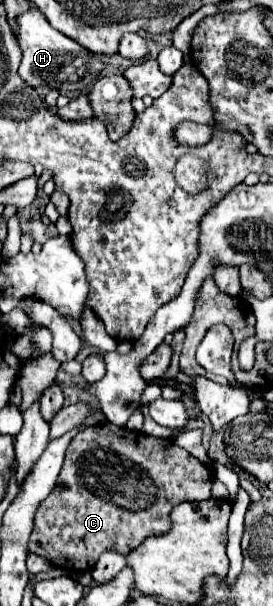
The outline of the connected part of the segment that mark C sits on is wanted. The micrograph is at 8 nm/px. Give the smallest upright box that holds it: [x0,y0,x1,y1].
[28,421,214,571]

